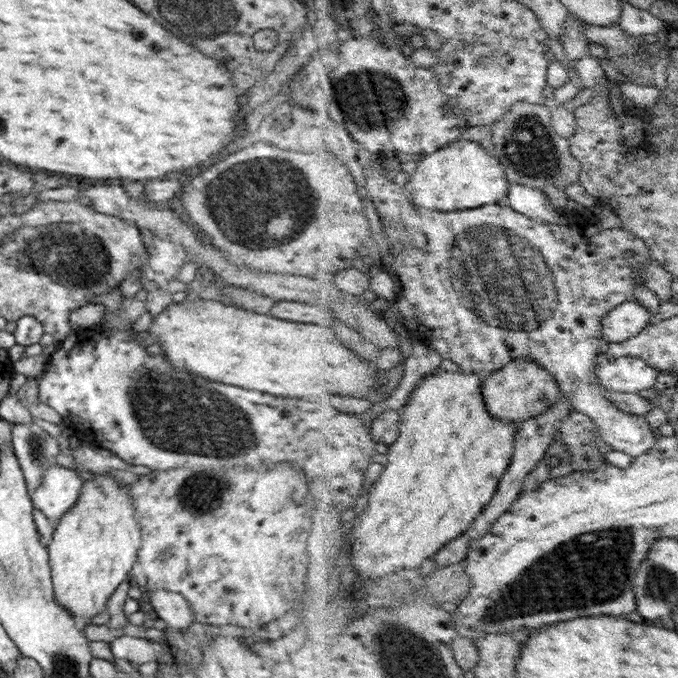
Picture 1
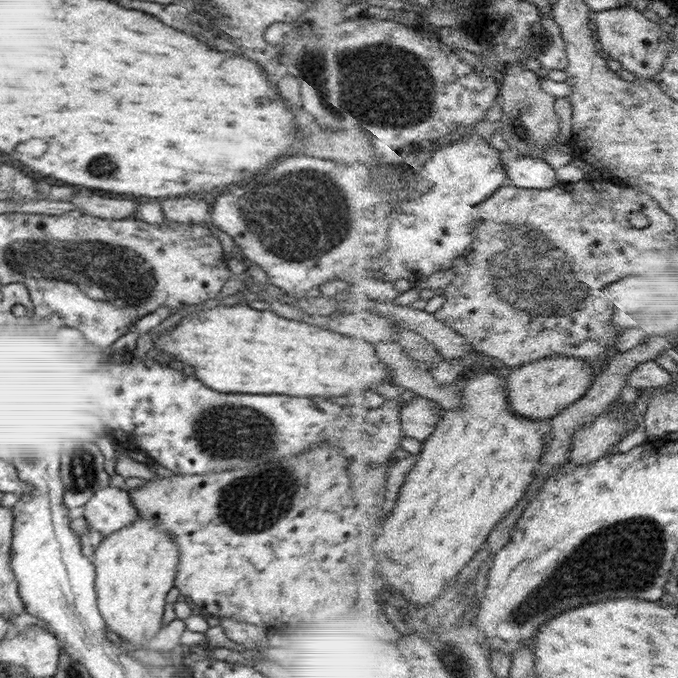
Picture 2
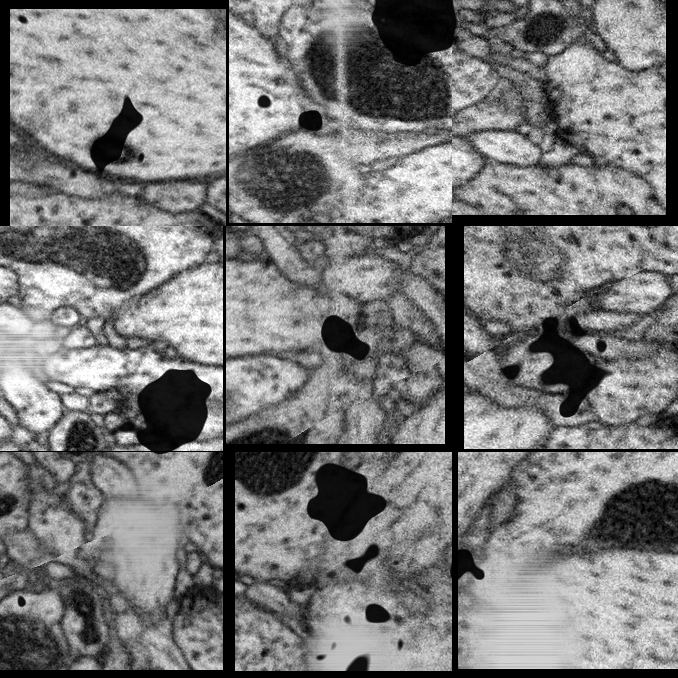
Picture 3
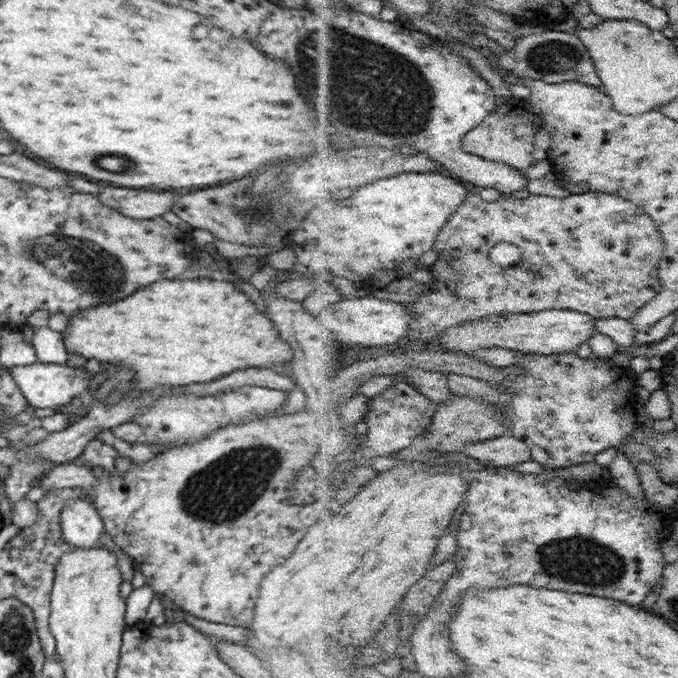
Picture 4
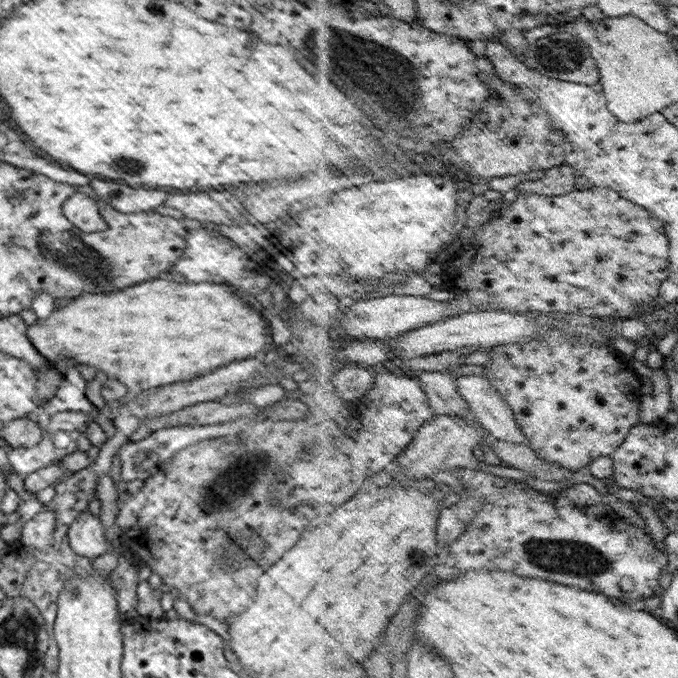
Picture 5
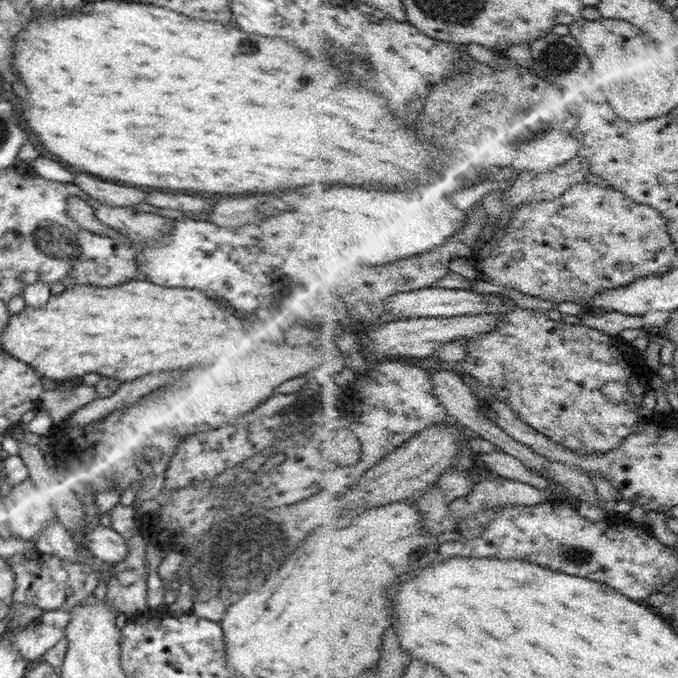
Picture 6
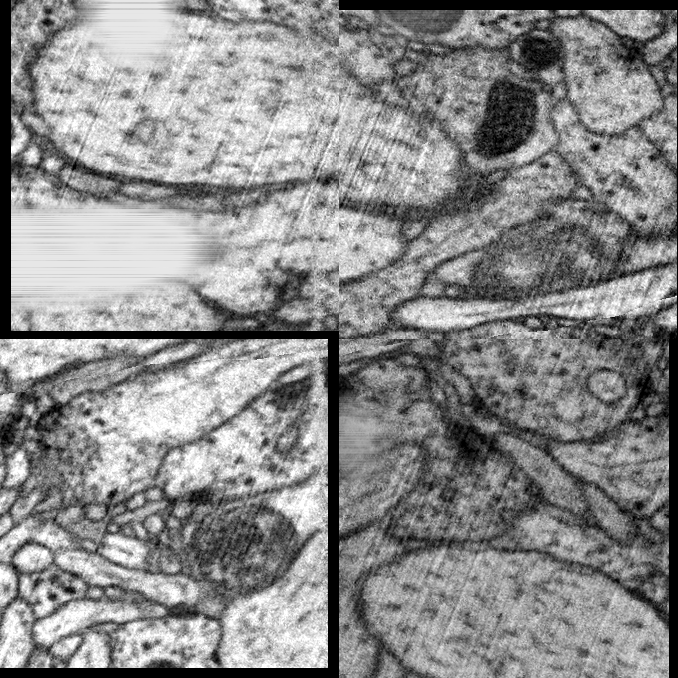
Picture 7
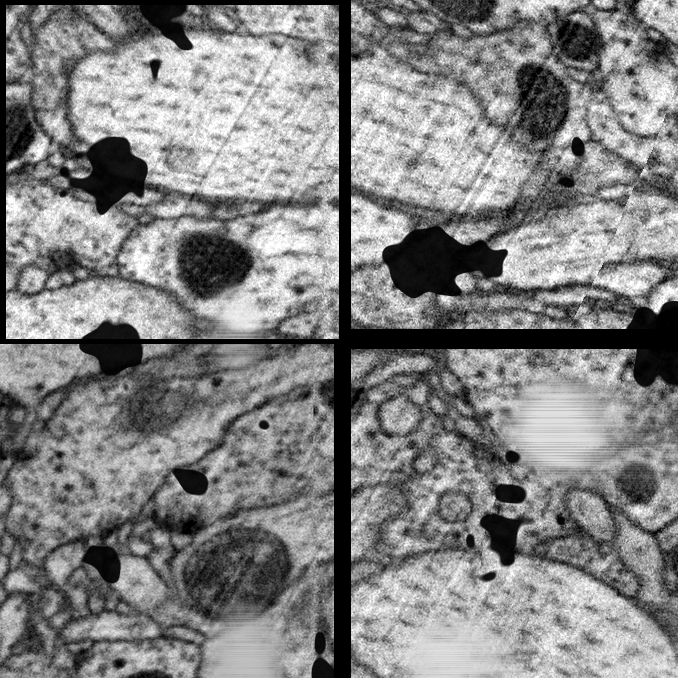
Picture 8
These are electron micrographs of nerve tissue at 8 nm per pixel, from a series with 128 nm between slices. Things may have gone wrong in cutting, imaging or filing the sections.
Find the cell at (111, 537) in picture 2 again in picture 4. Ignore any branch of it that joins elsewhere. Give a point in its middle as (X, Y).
(87, 613)

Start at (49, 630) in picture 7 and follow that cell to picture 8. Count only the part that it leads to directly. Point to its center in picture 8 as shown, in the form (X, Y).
(136, 626)

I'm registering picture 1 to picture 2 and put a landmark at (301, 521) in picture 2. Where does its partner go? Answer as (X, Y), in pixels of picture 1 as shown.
(258, 515)

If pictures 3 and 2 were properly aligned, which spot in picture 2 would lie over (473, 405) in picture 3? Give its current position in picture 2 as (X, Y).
(459, 441)

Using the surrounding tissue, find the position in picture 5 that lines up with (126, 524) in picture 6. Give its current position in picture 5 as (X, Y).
(121, 528)

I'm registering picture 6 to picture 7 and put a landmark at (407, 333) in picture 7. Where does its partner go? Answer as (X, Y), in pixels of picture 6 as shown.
(431, 319)

